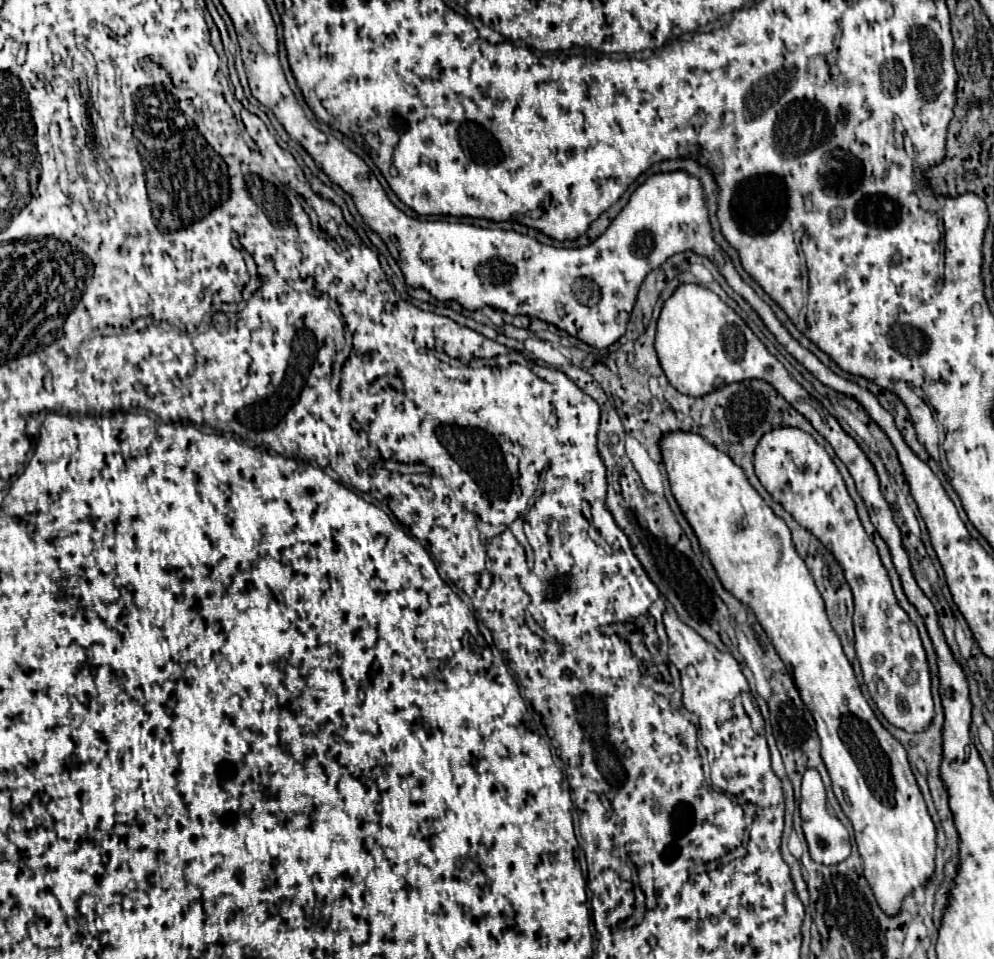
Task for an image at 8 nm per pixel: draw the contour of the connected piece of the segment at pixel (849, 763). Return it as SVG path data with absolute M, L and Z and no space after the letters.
M668 434L668 438L662 438L660 444L664 448L662 454L672 494L684 518L696 532L702 552L708 554L722 586L754 610L778 656L794 674L800 698L816 720L816 732L822 742L822 760L828 768L834 794L854 826L858 852L864 862L864 878L868 880L880 908L886 914L896 914L904 896L916 886L924 886L932 876L936 852L936 828L910 770L904 746L880 724L860 692L852 664L844 654L838 634L830 626L824 600L810 570L794 548L786 522L772 512L772 508L760 498L760 494L746 480L744 472L730 458L698 434Z

